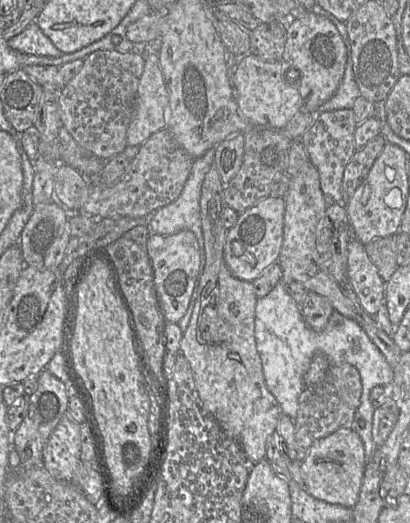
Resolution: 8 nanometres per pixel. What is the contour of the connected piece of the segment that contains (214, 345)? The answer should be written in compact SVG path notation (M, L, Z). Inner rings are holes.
M212 165L205 174L200 195L200 216L205 246L205 268L200 273L198 299L180 341L180 353L188 360L199 397L225 435L237 442L257 463L266 459L266 442L276 431L281 408L268 389L255 339L257 295L253 282L236 278L225 262L226 229L221 212L224 184Z

